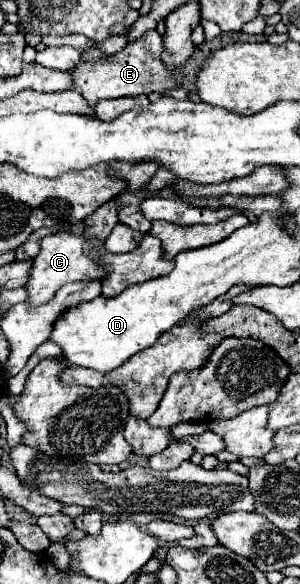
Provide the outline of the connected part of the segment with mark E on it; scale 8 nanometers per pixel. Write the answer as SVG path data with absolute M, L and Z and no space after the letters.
M153 29L149 35L141 35L137 43L127 43L125 49L119 53L109 55L107 59L85 63L81 61L73 71L73 91L81 93L85 101L95 107L99 99L117 99L117 97L133 97L133 95L149 95L153 91L161 93L167 89L173 89L181 83L181 77L175 71L167 71L165 65L161 63L161 49L163 49L163 39L161 35Z

